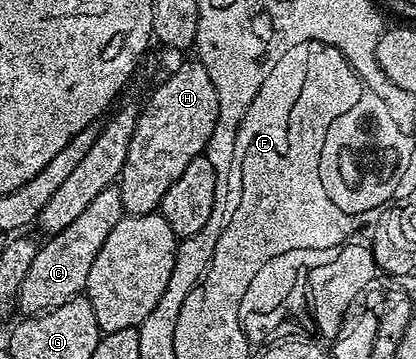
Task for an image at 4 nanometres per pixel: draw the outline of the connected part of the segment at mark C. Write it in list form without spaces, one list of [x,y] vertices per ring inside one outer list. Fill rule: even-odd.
[[[117,184],[104,187],[104,191],[100,191],[100,195],[96,195],[96,199],[92,199],[92,203],[88,203],[88,208],[74,222],[68,223],[68,227],[64,227],[64,231],[53,234],[47,240],[50,242],[39,248],[36,259],[32,259],[32,263],[28,267],[28,275],[24,275],[24,283],[18,292],[17,308],[23,309],[21,311],[23,314],[37,315],[60,307],[71,301],[73,297],[79,296],[86,288],[88,271],[92,271],[92,263],[96,259],[100,247],[104,247],[104,239],[108,239],[112,227],[116,227],[116,223],[120,223],[122,216],[124,216],[124,210],[122,208],[121,188]]]

